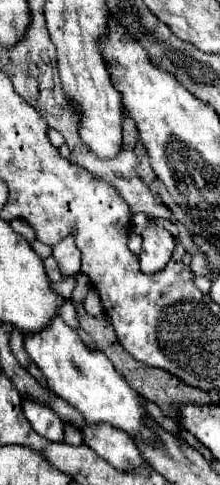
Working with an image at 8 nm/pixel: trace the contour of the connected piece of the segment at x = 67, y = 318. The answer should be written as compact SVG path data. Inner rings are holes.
M65 301L65 305L59 309L59 315L61 315L61 319L63 319L67 325L71 325L73 329L79 327L79 323L77 323L77 313L75 313L75 305L73 305L72 301Z

